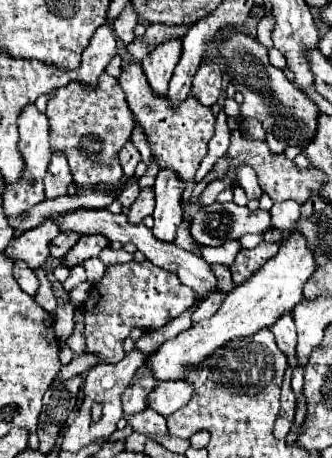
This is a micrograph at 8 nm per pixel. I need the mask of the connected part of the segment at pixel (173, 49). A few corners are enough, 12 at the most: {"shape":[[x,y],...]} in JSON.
{"shape":[[181,39],[153,49],[141,67],[157,97],[167,93]]}

